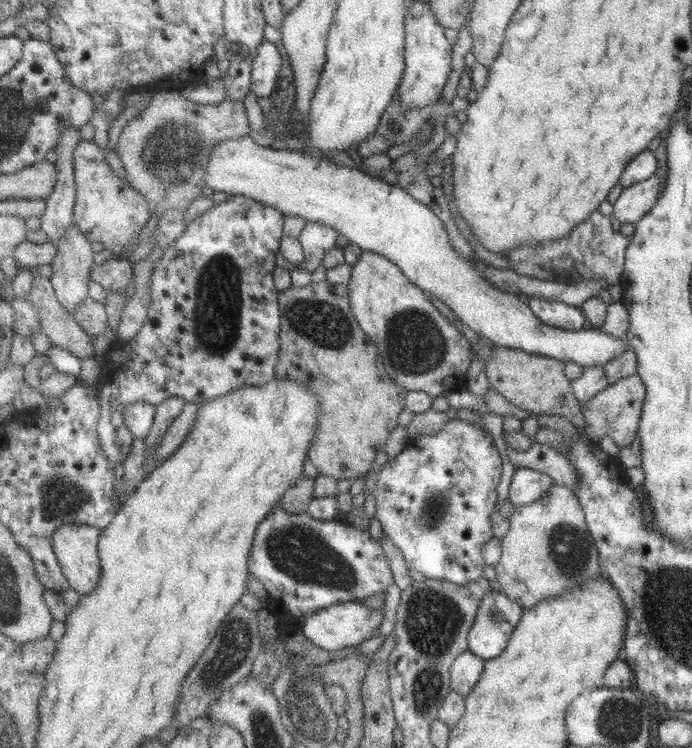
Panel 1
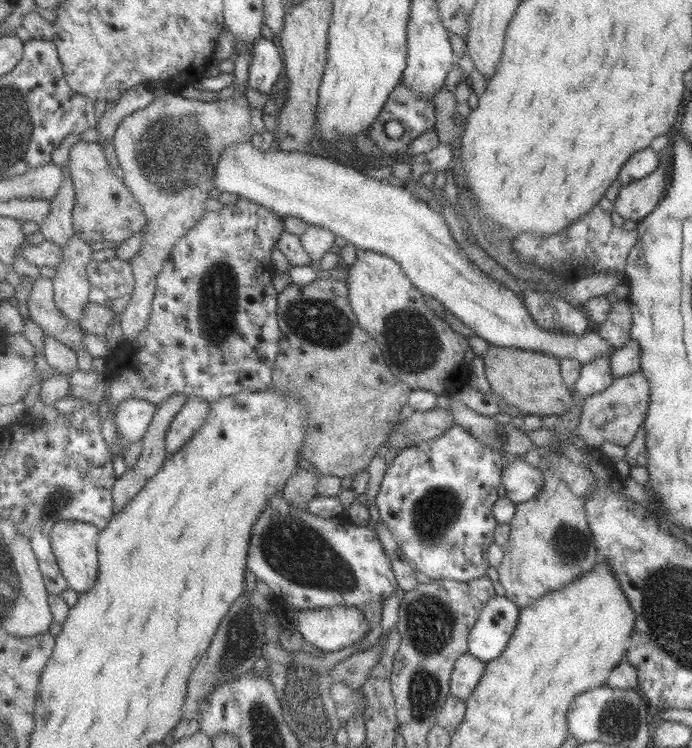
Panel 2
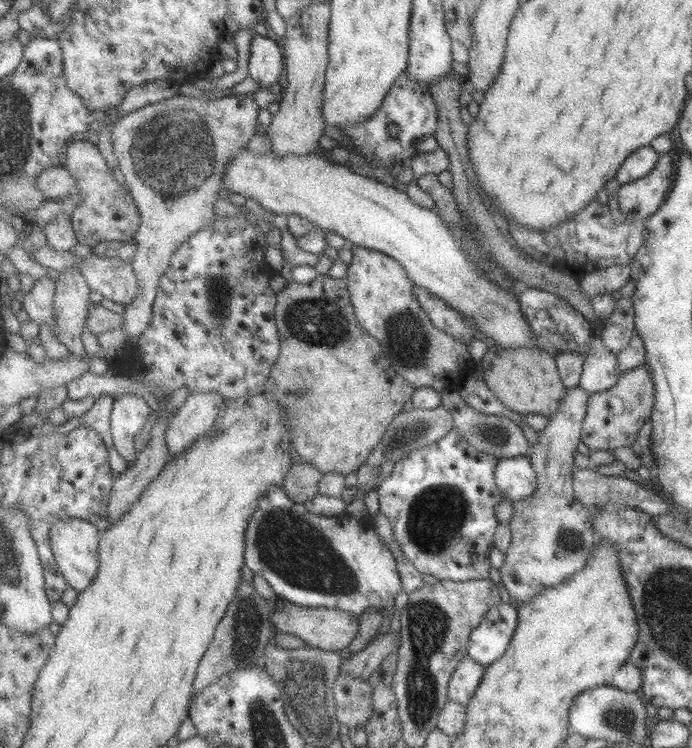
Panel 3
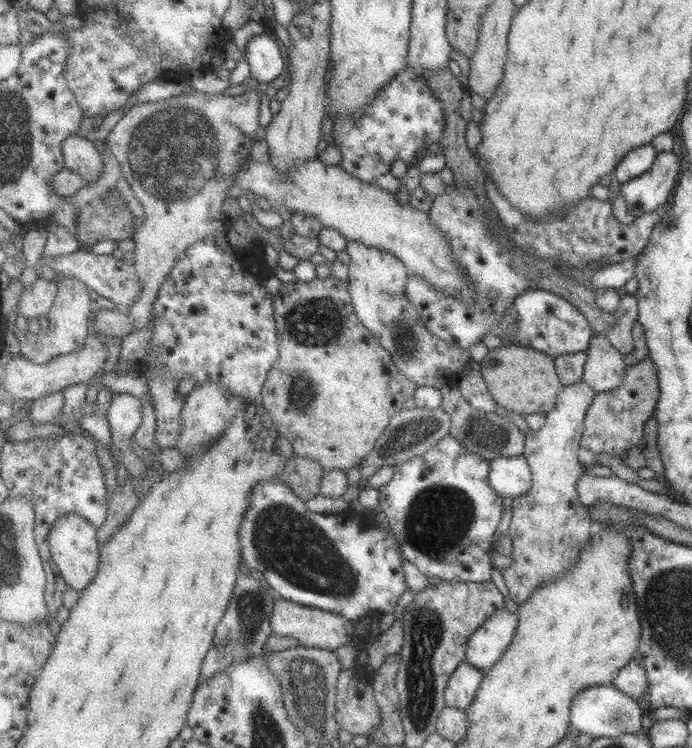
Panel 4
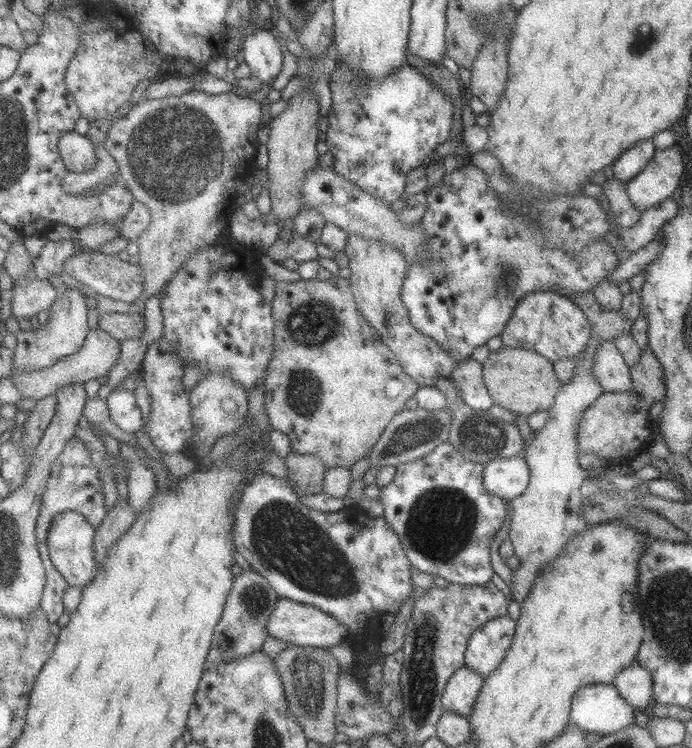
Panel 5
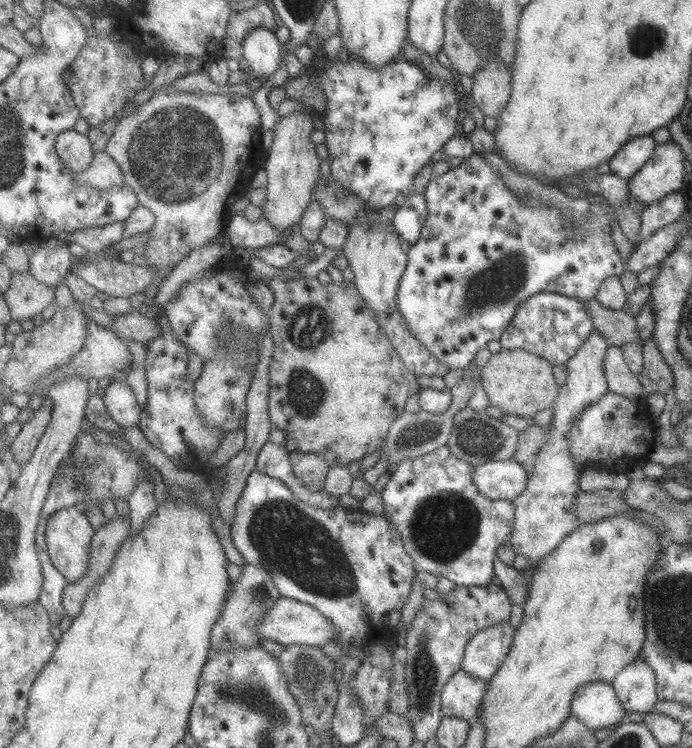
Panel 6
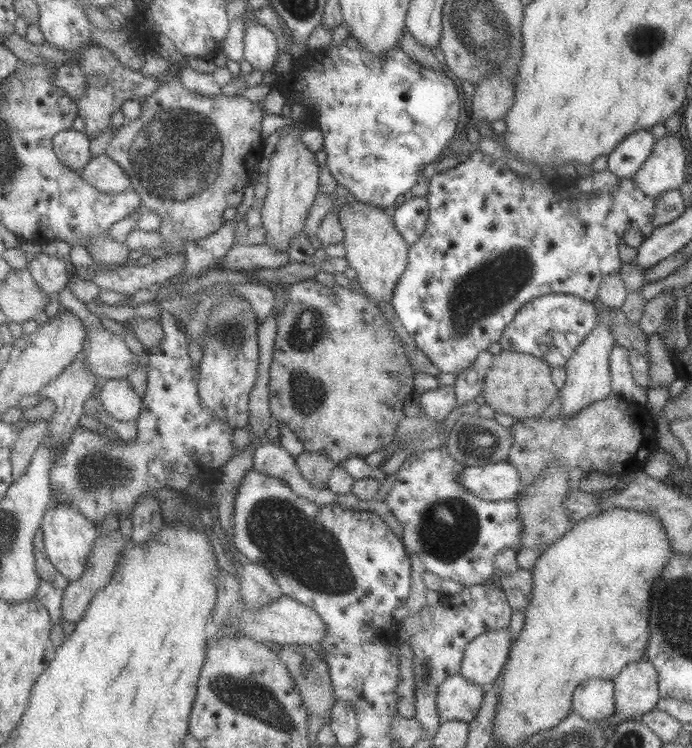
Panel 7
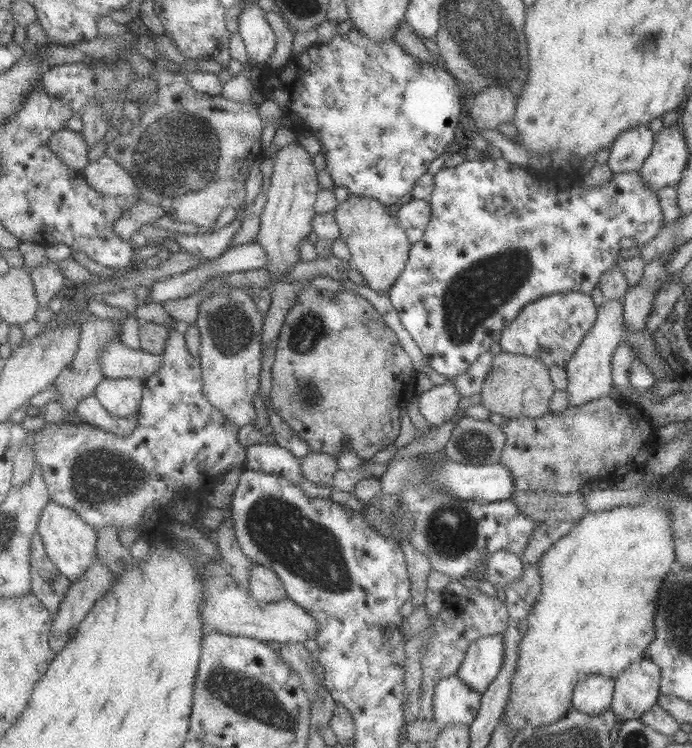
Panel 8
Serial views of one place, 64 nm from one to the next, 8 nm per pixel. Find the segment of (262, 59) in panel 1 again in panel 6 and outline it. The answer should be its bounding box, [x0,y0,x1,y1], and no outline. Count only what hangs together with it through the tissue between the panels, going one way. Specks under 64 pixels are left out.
[243,28,283,80]

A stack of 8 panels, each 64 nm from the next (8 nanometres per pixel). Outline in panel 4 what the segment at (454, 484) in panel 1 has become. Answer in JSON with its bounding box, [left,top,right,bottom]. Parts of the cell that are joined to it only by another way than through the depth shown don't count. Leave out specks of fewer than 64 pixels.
[379,435,504,582]

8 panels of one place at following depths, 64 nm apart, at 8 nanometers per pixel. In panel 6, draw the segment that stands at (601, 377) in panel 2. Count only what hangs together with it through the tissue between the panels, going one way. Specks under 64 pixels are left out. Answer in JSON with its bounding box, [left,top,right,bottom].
[603,344,647,400]

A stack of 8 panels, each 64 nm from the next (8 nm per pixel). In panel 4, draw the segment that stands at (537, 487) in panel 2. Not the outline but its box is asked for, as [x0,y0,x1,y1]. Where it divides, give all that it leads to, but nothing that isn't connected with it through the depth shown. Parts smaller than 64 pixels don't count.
[490,455,534,500]

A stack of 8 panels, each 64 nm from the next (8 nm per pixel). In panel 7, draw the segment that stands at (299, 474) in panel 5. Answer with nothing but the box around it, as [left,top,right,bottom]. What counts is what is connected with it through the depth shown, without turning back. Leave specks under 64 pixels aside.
[296,451,339,489]

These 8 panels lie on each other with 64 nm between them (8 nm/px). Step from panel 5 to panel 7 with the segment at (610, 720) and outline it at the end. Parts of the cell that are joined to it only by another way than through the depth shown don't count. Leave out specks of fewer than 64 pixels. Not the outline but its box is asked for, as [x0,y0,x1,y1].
[574,678,614,721]

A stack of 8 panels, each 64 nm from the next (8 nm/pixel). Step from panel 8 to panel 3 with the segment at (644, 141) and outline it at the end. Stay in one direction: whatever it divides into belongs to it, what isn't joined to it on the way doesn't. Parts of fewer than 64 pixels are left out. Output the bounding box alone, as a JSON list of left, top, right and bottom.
[614,145,659,185]

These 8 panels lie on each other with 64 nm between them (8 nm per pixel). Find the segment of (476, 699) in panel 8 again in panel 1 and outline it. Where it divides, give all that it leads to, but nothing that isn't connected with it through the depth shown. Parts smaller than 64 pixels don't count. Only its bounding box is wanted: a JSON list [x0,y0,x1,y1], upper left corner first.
[452,651,486,695]

